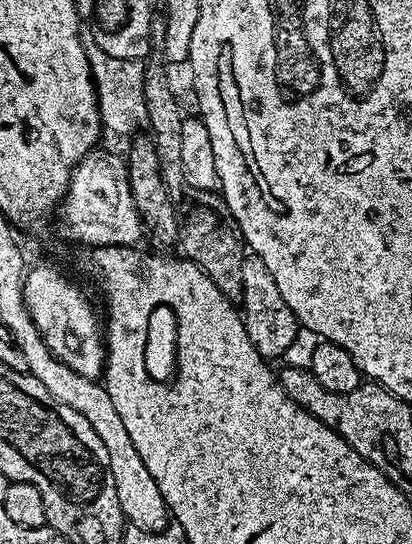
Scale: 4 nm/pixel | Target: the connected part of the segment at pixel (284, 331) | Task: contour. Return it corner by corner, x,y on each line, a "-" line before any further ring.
249,254
243,262
243,294
239,301
239,311
245,321
247,338
251,338
251,346
259,350
261,357
273,362
288,353
295,342
299,321
297,316
283,302
283,294
279,294
279,286
275,286
275,278
271,278
271,270
267,270
263,258

